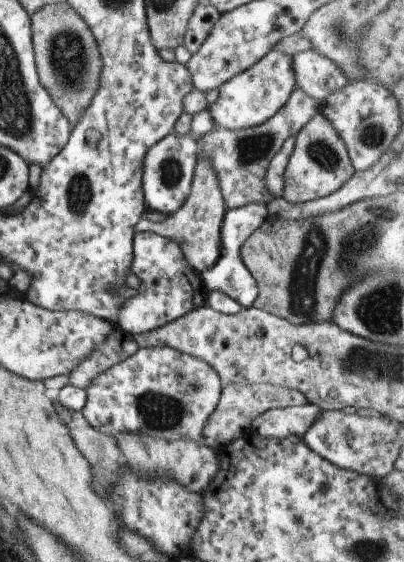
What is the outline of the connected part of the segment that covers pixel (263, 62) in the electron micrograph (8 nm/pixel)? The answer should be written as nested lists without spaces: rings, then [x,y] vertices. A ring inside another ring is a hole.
[[[272,50],[264,58],[229,78],[220,88],[219,97],[209,105],[218,127],[245,129],[269,121],[288,102],[297,88],[293,55]]]

